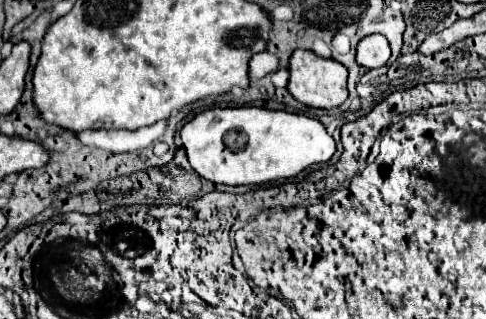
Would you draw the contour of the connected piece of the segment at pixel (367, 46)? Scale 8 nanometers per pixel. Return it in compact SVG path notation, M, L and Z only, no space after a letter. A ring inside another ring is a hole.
M366 35L356 47L356 61L366 69L382 67L390 59L390 45L384 35Z

